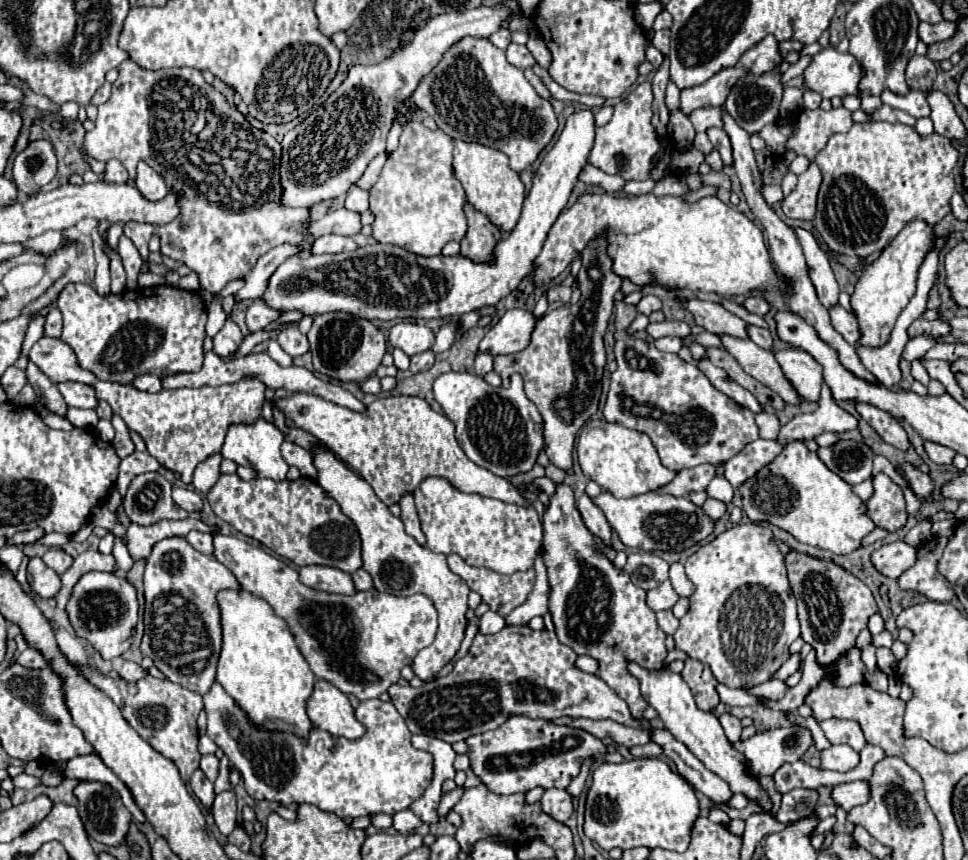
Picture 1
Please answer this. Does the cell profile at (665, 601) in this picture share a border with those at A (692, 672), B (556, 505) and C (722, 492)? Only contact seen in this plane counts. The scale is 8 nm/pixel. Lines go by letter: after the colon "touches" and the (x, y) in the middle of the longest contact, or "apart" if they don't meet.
A: apart
B: touches (647, 603)
C: apart

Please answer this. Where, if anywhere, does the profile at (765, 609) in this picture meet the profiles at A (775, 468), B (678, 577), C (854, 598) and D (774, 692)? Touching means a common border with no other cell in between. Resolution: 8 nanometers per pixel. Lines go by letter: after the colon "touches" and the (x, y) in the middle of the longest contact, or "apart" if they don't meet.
A: touches (758, 522)
B: touches (690, 581)
C: touches (793, 595)
D: touches (758, 683)

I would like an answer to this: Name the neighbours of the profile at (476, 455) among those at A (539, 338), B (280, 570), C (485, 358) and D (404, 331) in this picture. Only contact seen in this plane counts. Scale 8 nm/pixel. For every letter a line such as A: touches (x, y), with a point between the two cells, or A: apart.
A: touches (532, 402)
B: apart
C: touches (477, 374)
D: apart

